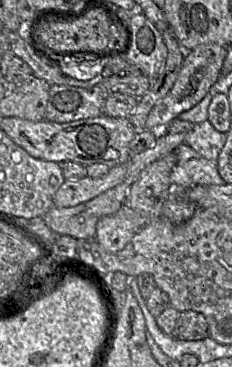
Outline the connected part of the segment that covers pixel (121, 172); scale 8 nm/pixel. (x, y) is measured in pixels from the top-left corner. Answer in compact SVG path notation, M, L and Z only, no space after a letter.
M127 163L112 167L104 177L65 180L53 197L53 207L66 208L87 202L121 183L126 172Z

